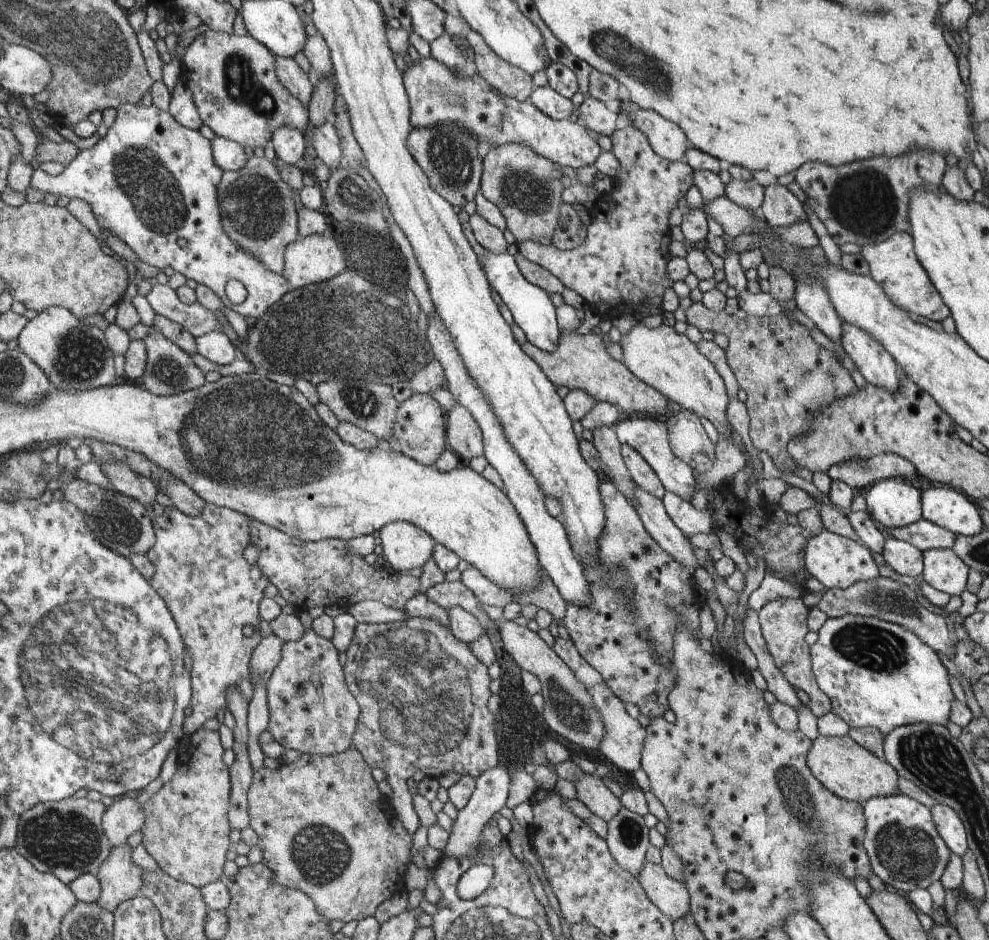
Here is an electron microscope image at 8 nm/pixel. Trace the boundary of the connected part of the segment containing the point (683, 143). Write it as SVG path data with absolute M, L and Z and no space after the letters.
M632 106L630 124L641 130L649 139L650 146L662 158L672 162L683 160L686 149L690 146L689 138L678 123L664 118L652 109Z

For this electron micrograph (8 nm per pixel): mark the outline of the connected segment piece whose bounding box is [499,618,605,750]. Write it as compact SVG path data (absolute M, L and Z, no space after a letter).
M503 619L499 622L499 631L503 647L520 666L521 670L527 670L536 675L541 684L541 694L545 700L543 717L548 726L566 738L568 742L584 748L594 750L600 746L601 738L605 736L605 725L602 722L600 711L593 704L593 698L585 686L578 682L573 669L560 658L557 651L527 626L521 626L513 620Z

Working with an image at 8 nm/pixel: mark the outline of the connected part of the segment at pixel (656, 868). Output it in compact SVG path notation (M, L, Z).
M645 860L637 879L649 898L674 921L690 913L689 891L685 883L669 875L661 865Z

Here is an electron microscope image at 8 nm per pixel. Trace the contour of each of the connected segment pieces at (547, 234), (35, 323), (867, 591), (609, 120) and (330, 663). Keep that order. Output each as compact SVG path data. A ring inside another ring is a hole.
M510 143L491 147L485 156L482 194L500 209L517 244L524 241L553 244L552 237L560 216L560 196L563 196L563 192L560 165L539 155L532 147Z
M51 306L39 311L29 320L17 336L18 346L49 377L56 390L85 391L105 387L116 380L114 356L106 342L104 332L97 325L84 323L65 307Z
M878 576L867 581L855 582L845 589L828 589L816 607L825 612L828 619L844 615L864 615L896 623L912 634L916 634L922 642L931 646L936 652L942 652L948 656L952 652L956 654L956 644L950 639L945 618L928 611L916 598L915 587L904 585L904 583L894 581L890 577Z
M585 97L579 107L580 122L599 135L611 137L618 128L618 114L610 111L603 102Z
M310 628L295 641L285 641L281 660L266 682L269 728L276 742L285 750L293 748L302 754L333 755L352 744L356 722L360 722L358 703L346 688L337 648L331 639L322 638Z

